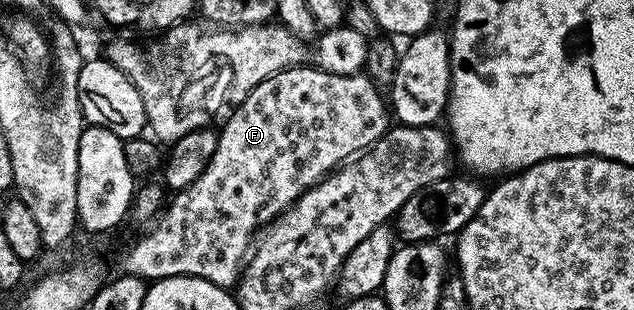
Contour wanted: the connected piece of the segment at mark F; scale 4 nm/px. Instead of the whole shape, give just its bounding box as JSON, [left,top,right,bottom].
[130,66,389,289]

